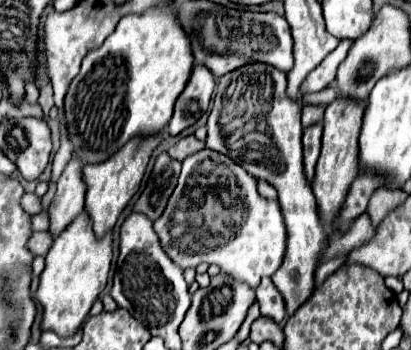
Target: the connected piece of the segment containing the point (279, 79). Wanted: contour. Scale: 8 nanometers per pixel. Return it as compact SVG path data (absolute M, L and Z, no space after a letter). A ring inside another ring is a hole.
M250 63L244 67L238 67L226 75L220 77L218 87L216 87L216 95L214 95L214 107L212 113L208 117L208 139L206 139L206 147L224 153L228 157L232 157L238 165L242 165L250 175L256 175L260 179L266 179L270 185L276 187L278 191L278 203L284 215L284 223L286 223L286 253L282 259L282 265L278 267L278 271L274 273L272 281L278 287L278 291L282 293L284 301L286 301L286 311L288 315L292 315L314 291L314 269L318 263L318 253L322 251L322 245L326 241L328 229L322 227L322 223L318 221L318 213L316 213L316 199L312 195L310 189L310 181L304 175L304 161L302 161L302 123L300 123L300 105L296 101L292 101L290 97L286 97L286 73L282 73L280 69L274 69L266 63ZM228 111L228 113L238 113L242 111L242 121L246 121L244 125L240 125L234 133L224 135L222 133L222 125L220 125L220 117Z

